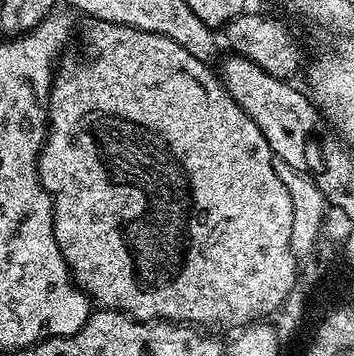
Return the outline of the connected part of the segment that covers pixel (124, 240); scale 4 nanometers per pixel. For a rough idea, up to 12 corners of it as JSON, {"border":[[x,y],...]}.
{"border":[[103,20],[38,179],[74,283],[247,326],[298,284],[260,126]]}

